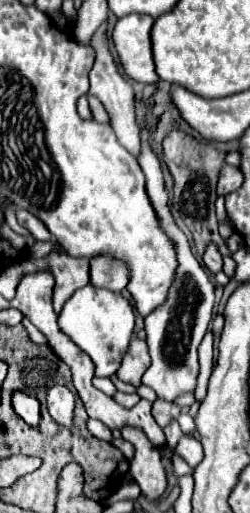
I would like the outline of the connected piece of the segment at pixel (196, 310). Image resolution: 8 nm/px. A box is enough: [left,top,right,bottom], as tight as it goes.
[137,101,213,403]

